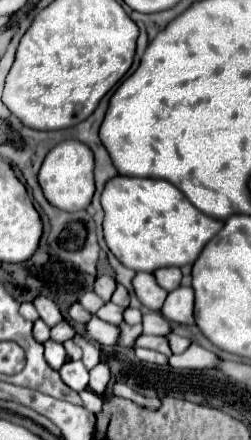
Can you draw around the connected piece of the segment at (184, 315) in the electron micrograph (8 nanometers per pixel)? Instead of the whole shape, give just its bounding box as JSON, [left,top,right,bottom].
[161,288,195,324]

